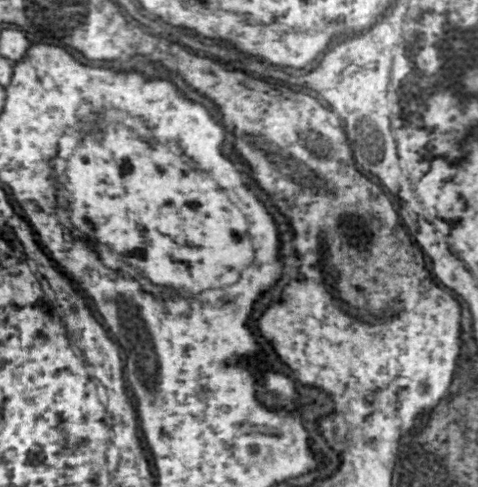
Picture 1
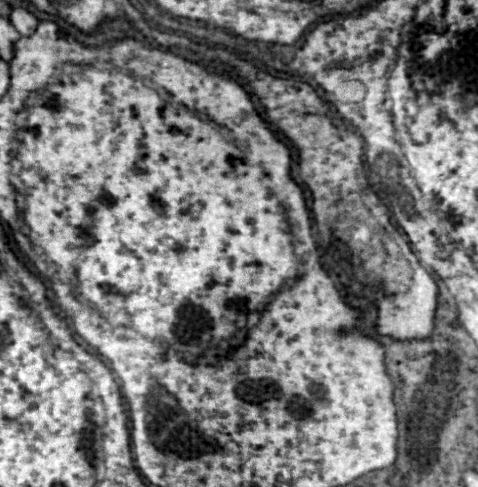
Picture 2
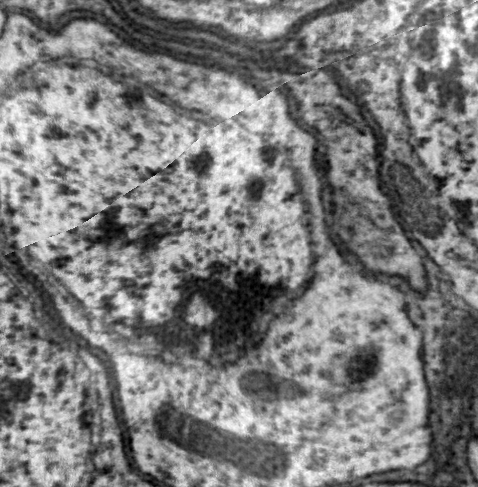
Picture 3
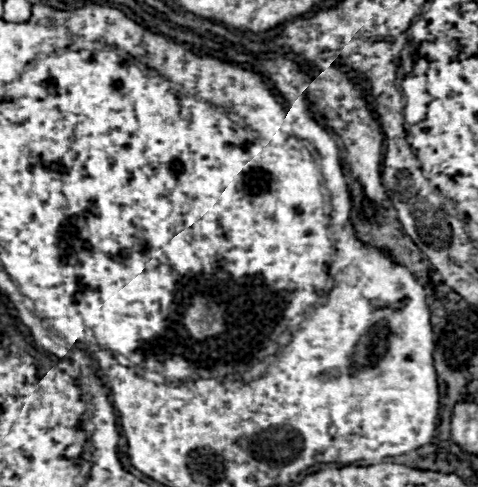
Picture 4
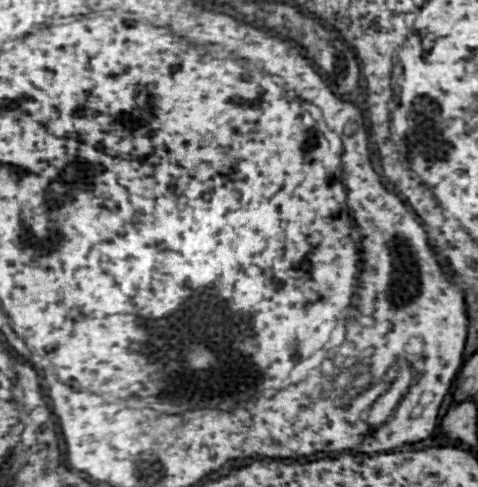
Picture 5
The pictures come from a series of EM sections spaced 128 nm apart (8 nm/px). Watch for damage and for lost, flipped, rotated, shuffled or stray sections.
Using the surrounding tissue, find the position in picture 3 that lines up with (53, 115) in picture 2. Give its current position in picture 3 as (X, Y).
(36, 133)

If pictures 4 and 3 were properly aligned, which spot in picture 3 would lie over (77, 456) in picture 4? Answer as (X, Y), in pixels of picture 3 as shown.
(71, 459)

